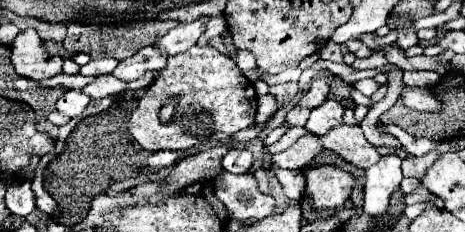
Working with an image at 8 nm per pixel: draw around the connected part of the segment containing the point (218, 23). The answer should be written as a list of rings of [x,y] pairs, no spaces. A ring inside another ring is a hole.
[[[210,17],[210,19],[208,19],[206,33],[204,33],[204,37],[202,37],[202,45],[208,45],[208,41],[210,41],[212,37],[222,35],[224,31],[226,31],[226,21],[224,21],[222,17]]]

